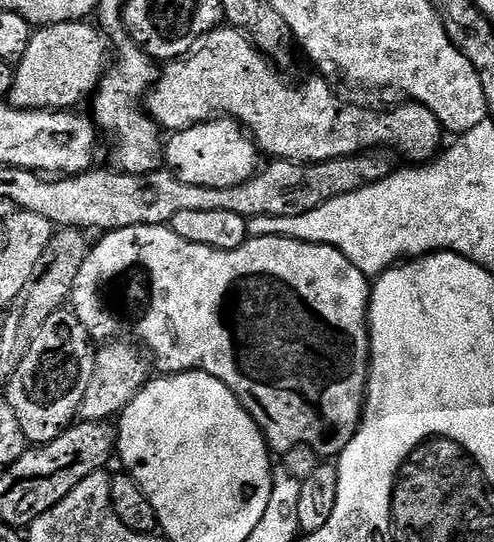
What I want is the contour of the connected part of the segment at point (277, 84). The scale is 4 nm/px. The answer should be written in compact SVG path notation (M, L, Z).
M230 25L216 27L198 40L190 55L170 60L164 67L167 68L158 72L151 90L145 96L145 111L167 133L188 131L196 123L209 123L212 119L226 117L235 120L249 132L256 148L264 156L271 155L267 157L272 160L292 159L294 163L333 161L333 157L360 155L362 151L384 147L396 156L399 154L411 159L407 161L412 164L426 165L440 154L444 146L445 129L429 108L414 101L403 101L400 107L392 111L370 111L367 107L358 107L355 103L338 99L323 79L315 79L304 87L294 87L275 72L278 70L267 56L243 32Z

